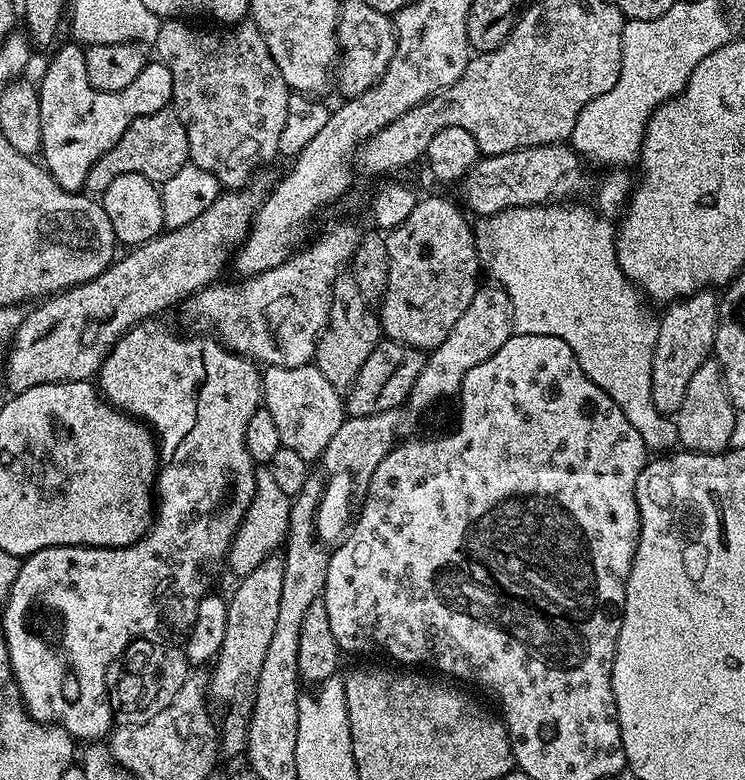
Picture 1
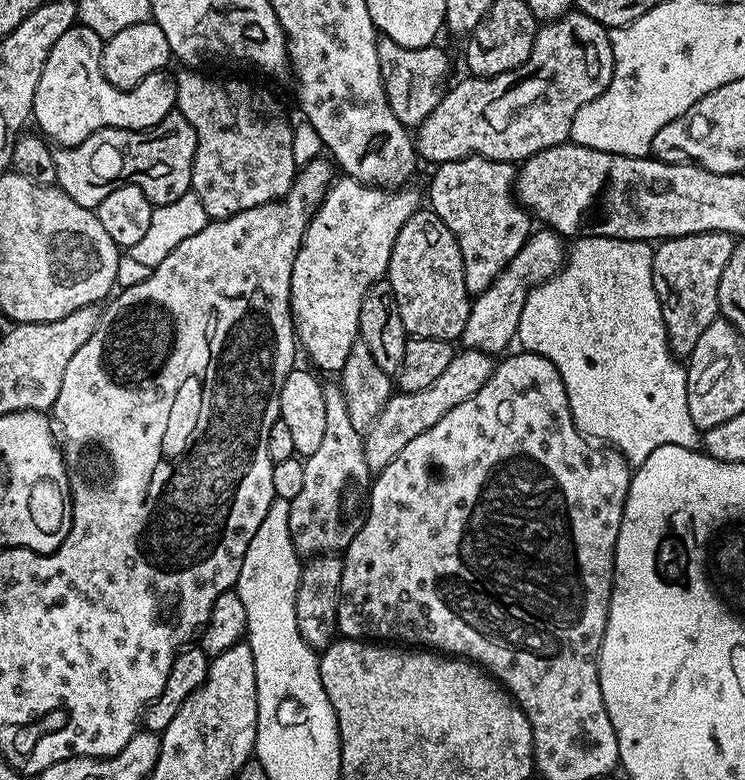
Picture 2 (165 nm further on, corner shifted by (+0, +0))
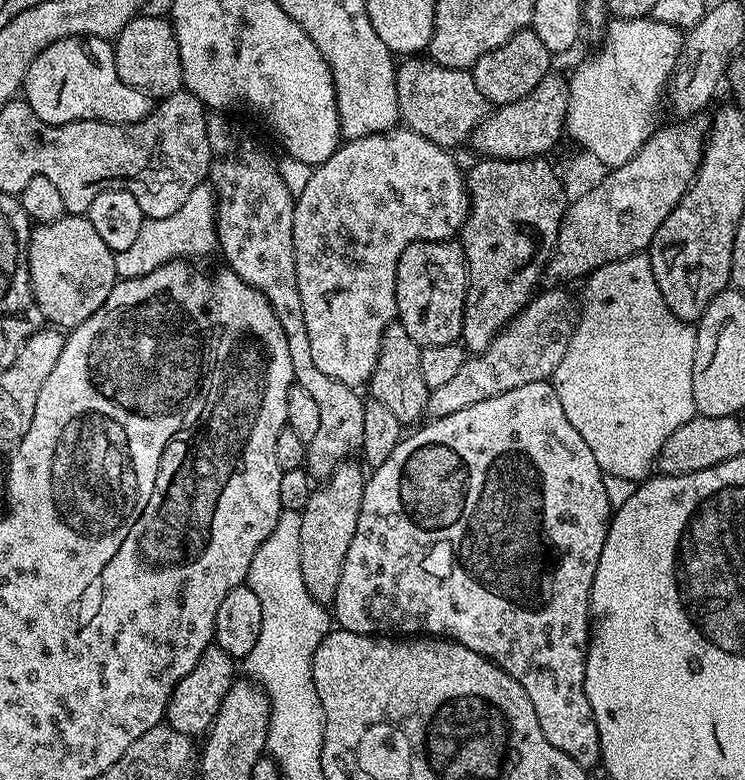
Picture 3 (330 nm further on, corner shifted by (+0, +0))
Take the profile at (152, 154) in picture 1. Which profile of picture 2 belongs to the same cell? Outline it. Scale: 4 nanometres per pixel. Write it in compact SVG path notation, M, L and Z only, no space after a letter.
M173 110L158 122L158 126L138 130L125 128L103 128L86 142L69 148L57 147L54 151L54 170L56 184L63 192L70 194L78 206L95 209L110 194L113 188L121 184L136 184L146 194L152 205L174 202L192 186L192 167L196 135L194 126L178 110Z

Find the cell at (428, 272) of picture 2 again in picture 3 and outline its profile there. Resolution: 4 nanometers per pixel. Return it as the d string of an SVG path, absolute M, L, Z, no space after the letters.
M455 239L419 240L402 250L396 267L398 323L417 344L450 344L461 339L466 293L468 265L463 247Z

